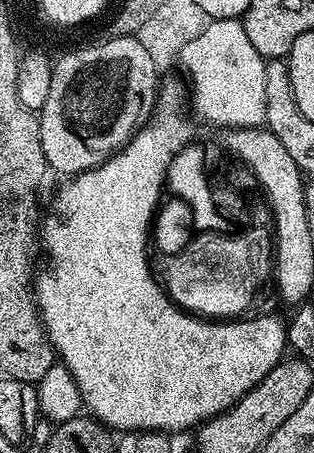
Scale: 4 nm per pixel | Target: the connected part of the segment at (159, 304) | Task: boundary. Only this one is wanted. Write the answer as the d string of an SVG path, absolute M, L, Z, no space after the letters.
M169 94L164 95L163 101L159 106L159 113L150 121L148 124L141 127L138 130L136 136L134 136L126 146L118 152L118 154L112 154L109 159L107 159L102 166L97 166L93 170L84 170L81 174L74 174L72 177L68 179L69 182L65 187L62 188L61 191L57 194L57 199L53 202L53 211L50 212L49 215L44 215L43 221L39 226L39 246L45 249L45 267L38 269L35 274L35 281L32 283L33 288L33 296L37 304L37 312L41 315L41 322L45 326L45 333L49 335L49 343L53 345L53 349L55 351L56 357L59 359L60 365L65 366L70 372L71 376L75 380L75 384L79 388L79 392L81 393L83 399L83 406L86 411L92 417L96 418L99 422L104 422L106 426L109 427L110 431L113 432L124 432L130 430L158 430L164 432L172 432L171 430L189 430L192 431L194 428L200 427L202 422L208 420L208 418L213 418L217 414L223 413L223 411L229 409L229 407L234 406L234 404L239 401L240 398L246 394L248 390L251 388L255 388L255 384L259 384L259 380L263 380L263 376L267 376L267 372L271 372L271 368L275 368L275 364L280 362L282 358L286 357L287 354L287 326L284 321L280 322L277 318L272 318L271 315L265 314L262 318L249 318L246 322L239 322L243 320L206 320L201 316L194 316L192 313L186 312L184 309L179 307L173 299L171 299L163 289L162 283L156 282L153 279L153 274L149 271L149 258L145 255L145 242L150 241L151 238L151 223L154 221L155 211L158 209L159 203L162 201L163 196L163 187L166 185L166 174L168 172L168 166L172 162L172 158L176 156L187 143L190 141L189 138L189 126L184 122L183 119L180 118L179 115L173 114L177 110L177 100L176 98Z

